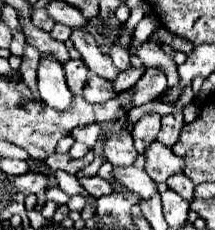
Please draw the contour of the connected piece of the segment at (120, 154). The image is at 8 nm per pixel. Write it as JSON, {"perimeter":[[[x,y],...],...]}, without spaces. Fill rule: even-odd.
{"perimeter":[[[115,132],[105,140],[103,156],[113,166],[129,166],[137,158],[137,150],[133,148],[133,140],[127,132]]]}

